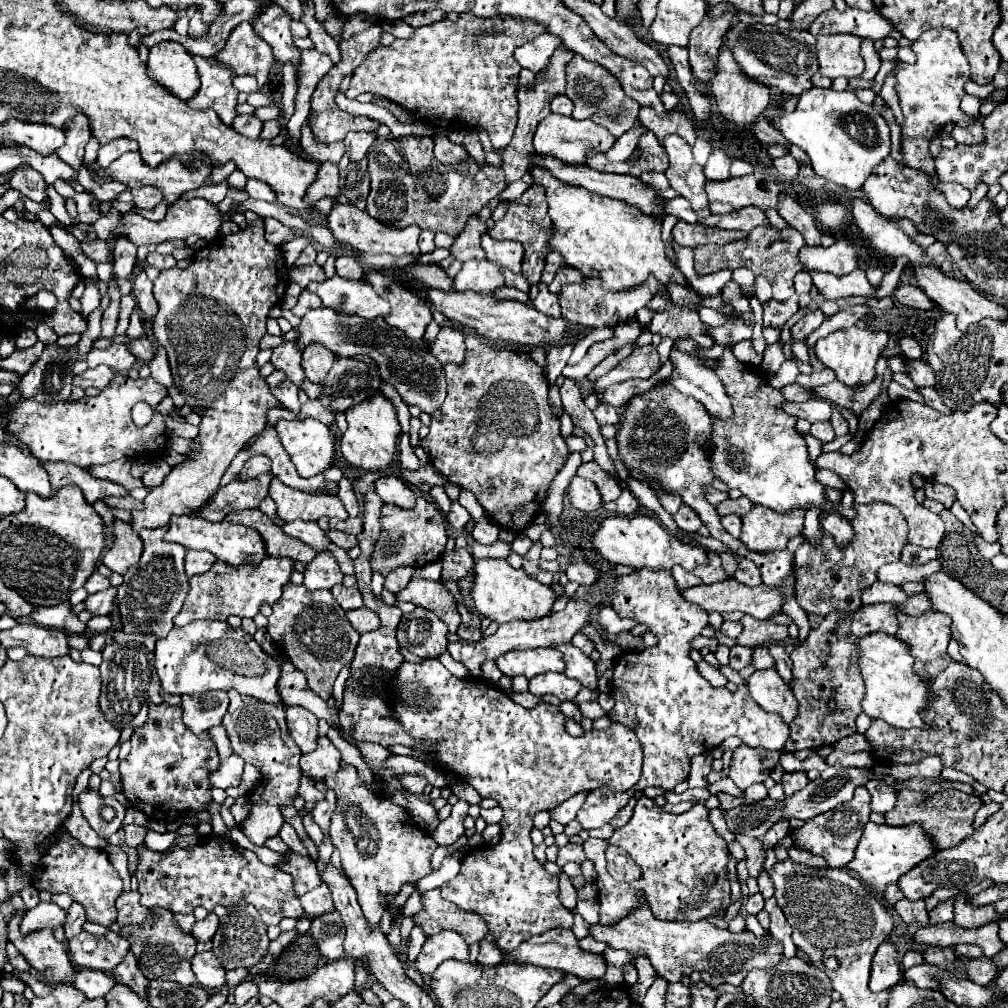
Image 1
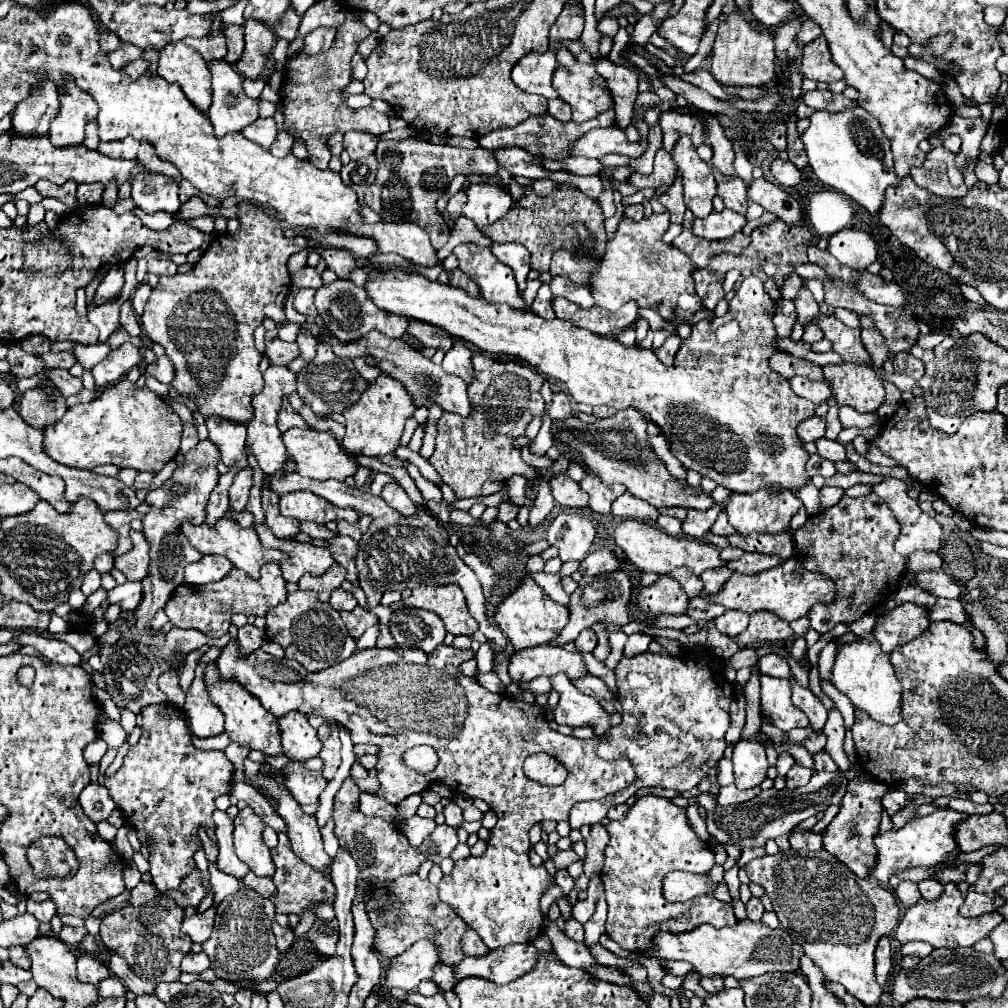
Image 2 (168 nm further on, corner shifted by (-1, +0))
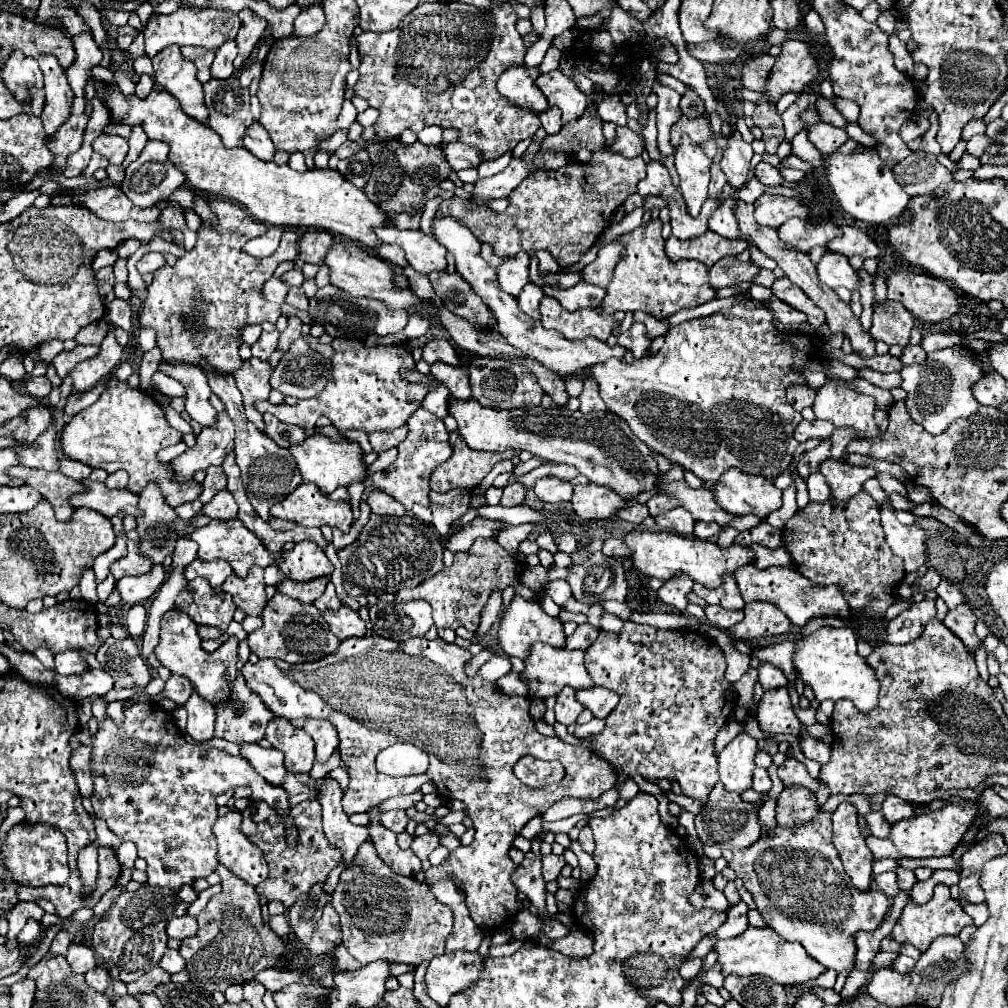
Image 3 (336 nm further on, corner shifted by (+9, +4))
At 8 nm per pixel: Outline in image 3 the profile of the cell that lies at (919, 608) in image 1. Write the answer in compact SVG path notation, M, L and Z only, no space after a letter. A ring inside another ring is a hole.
M966 604L958 606L956 610L950 610L944 620L944 626L962 640L962 644L966 646L970 656L974 656L976 650L982 646L982 640L974 632L974 622L976 622L976 616L970 610L970 606L966 606Z

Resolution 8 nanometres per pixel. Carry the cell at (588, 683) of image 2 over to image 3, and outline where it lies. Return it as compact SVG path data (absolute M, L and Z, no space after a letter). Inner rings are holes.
M594 686L590 690L580 690L576 692L576 698L580 704L584 704L584 708L588 708L594 718L606 718L618 704L618 696L612 690Z

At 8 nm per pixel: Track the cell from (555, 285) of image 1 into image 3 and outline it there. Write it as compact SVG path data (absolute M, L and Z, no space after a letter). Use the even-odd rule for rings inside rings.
M580 282L574 288L568 290L560 290L560 288L552 288L552 286L542 286L546 296L554 296L556 300L560 300L560 304L568 310L568 312L576 312L582 308L596 308L598 302L606 296L606 290L588 282Z

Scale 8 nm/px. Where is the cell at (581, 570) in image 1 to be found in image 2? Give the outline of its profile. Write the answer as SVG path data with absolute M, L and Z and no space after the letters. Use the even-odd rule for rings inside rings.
M596 550L590 552L582 562L578 572L582 576L598 576L598 574L608 574L618 568L618 560L610 550Z

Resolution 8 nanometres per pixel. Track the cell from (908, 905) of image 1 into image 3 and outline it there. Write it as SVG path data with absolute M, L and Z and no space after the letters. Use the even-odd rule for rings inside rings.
M888 870L888 872L882 872L878 876L874 876L878 888L888 896L888 898L894 898L898 894L898 884L896 884L896 872L894 870Z

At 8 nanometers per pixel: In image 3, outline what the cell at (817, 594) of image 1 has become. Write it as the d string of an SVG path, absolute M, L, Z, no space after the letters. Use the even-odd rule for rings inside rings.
M860 492L860 496L846 502L836 498L828 502L808 502L786 522L782 540L796 568L806 578L816 584L840 584L852 608L868 606L880 614L898 600L896 588L906 574L904 562L888 548L880 508L868 492Z

